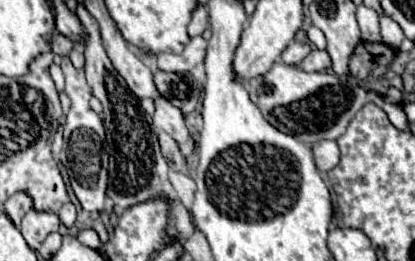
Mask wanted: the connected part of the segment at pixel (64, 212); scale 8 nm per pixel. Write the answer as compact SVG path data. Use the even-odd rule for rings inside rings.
M73 203L63 205L63 209L59 211L59 219L67 229L71 229L75 225L75 205Z

